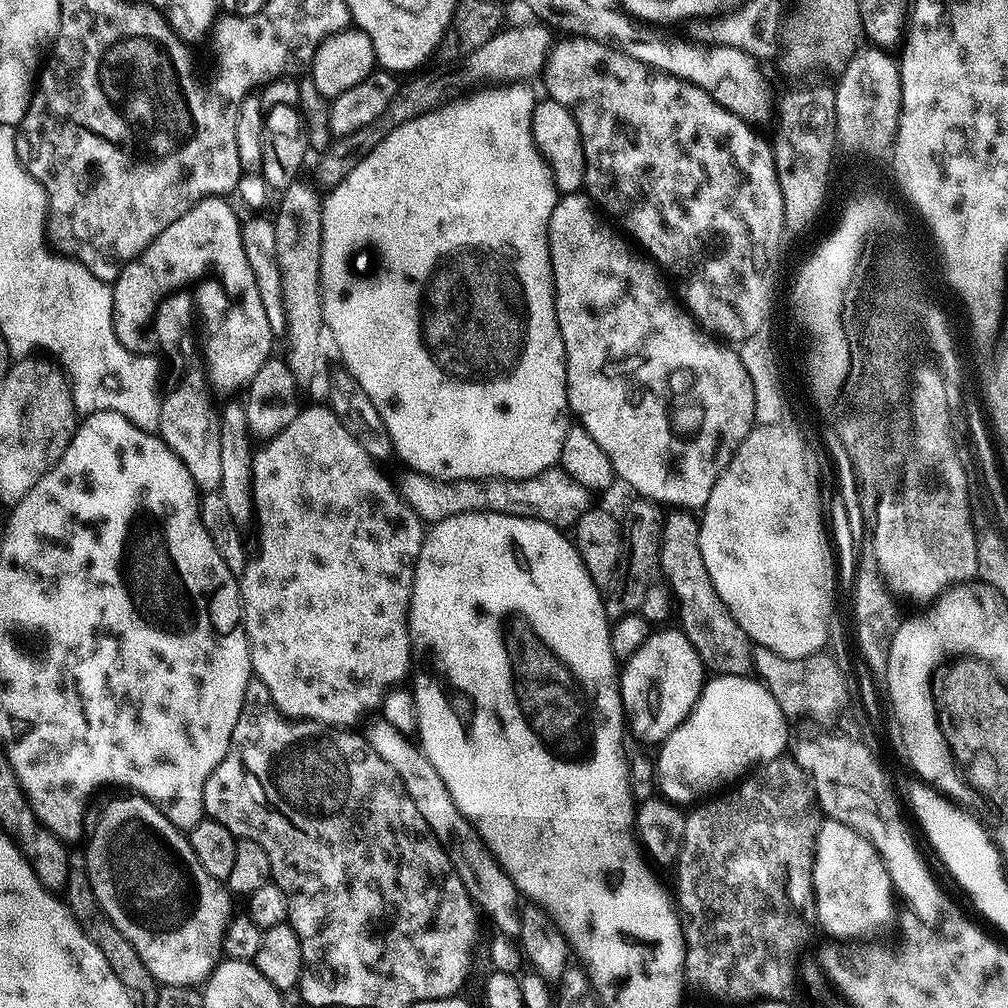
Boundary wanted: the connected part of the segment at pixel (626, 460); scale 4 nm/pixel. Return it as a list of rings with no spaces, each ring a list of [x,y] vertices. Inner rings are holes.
[[[564,194],[557,199],[554,214],[550,218],[550,226],[548,227],[548,249],[552,259],[552,284],[556,288],[558,330],[562,334],[562,342],[564,343],[568,407],[571,415],[575,419],[577,416],[580,419],[577,420],[579,427],[587,430],[590,438],[594,438],[594,442],[598,442],[598,446],[602,446],[602,450],[606,450],[606,458],[610,458],[617,477],[621,481],[625,480],[636,491],[633,493],[637,497],[651,500],[660,506],[672,504],[668,506],[675,506],[680,510],[703,509],[704,503],[710,498],[710,490],[714,490],[714,482],[722,474],[722,470],[727,464],[731,462],[732,456],[738,450],[738,446],[747,438],[754,427],[754,386],[751,384],[751,378],[744,369],[742,361],[740,361],[737,349],[705,332],[693,320],[692,313],[684,307],[679,299],[674,298],[673,289],[670,287],[669,281],[662,275],[661,269],[647,255],[637,251],[597,211],[587,195]]]

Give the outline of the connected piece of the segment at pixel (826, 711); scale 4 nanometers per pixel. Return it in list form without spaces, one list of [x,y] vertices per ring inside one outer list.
[[[753,647],[752,664],[755,675],[770,690],[782,714],[789,721],[813,720],[816,724],[828,724],[843,714],[844,707],[848,704],[848,684],[844,681],[844,672],[840,669],[839,662],[832,656],[824,655],[803,656],[795,660],[782,654],[774,654],[774,650]]]

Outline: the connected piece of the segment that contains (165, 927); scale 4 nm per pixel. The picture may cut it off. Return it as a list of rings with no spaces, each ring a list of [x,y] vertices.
[[[124,794],[121,800],[112,800],[104,808],[104,813],[100,816],[100,821],[96,824],[96,829],[87,837],[88,852],[83,853],[84,867],[88,869],[88,877],[90,878],[90,886],[94,890],[94,898],[98,898],[98,902],[102,906],[102,910],[110,918],[110,922],[114,922],[114,926],[118,926],[118,930],[122,930],[122,938],[126,938],[126,942],[130,942],[130,946],[134,946],[134,950],[138,952],[138,958],[142,958],[142,962],[146,962],[146,970],[150,970],[150,974],[154,974],[157,984],[163,986],[193,986],[203,985],[208,975],[215,970],[216,965],[222,959],[224,951],[224,935],[228,929],[228,921],[234,915],[232,903],[233,897],[230,895],[227,887],[221,881],[210,878],[210,874],[206,874],[202,862],[198,862],[194,850],[190,850],[190,842],[187,835],[181,829],[172,825],[170,818],[166,818],[163,814],[152,805],[144,796],[135,794]]]

